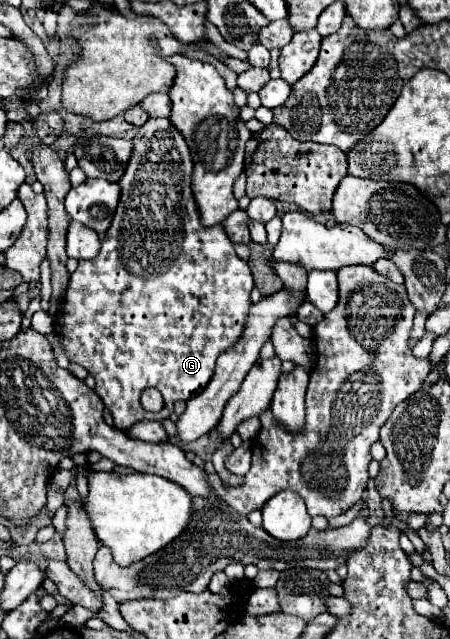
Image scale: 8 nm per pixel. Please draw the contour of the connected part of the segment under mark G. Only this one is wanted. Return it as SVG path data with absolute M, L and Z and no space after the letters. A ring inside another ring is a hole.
M149 118L147 124L143 124L137 132L137 136L133 138L135 148L133 148L133 156L127 164L125 176L119 180L121 186L121 200L119 206L115 210L115 218L111 228L107 230L107 238L101 244L101 252L93 258L93 260L81 260L77 270L73 272L73 276L69 278L65 296L63 296L63 306L61 312L55 318L55 332L59 332L61 336L61 344L69 356L69 362L75 362L79 366L83 366L93 378L95 378L95 392L97 396L103 400L105 408L113 414L115 420L115 428L127 432L135 422L141 420L165 420L169 418L173 404L177 400L189 400L193 396L197 396L199 392L203 392L203 388L209 384L213 370L215 370L215 360L221 352L225 352L231 344L235 344L245 328L245 320L251 308L249 302L249 294L253 288L253 276L249 266L235 254L231 240L227 238L227 234L223 232L223 228L217 224L213 228L205 228L199 222L199 214L197 214L197 206L195 206L195 198L191 194L191 172L193 172L193 162L191 162L191 154L189 148L185 144L185 138L171 126L171 122L167 118ZM145 388L157 388L163 398L165 398L165 406L161 412L153 414L143 410L139 396Z

